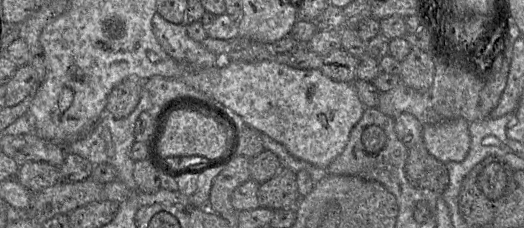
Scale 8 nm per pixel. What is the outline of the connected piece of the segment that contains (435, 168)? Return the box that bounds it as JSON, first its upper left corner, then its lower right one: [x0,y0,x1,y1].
[405,140,449,194]

